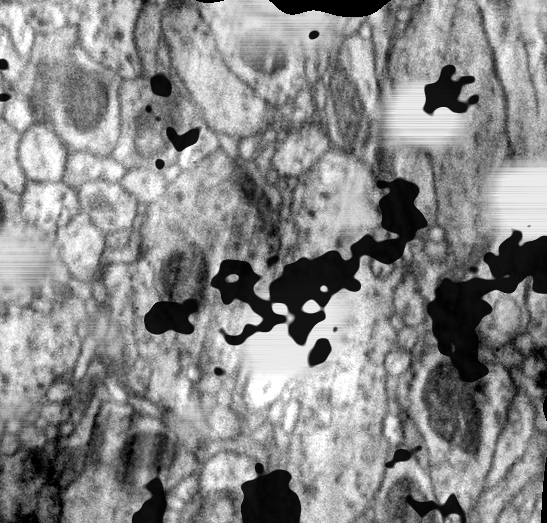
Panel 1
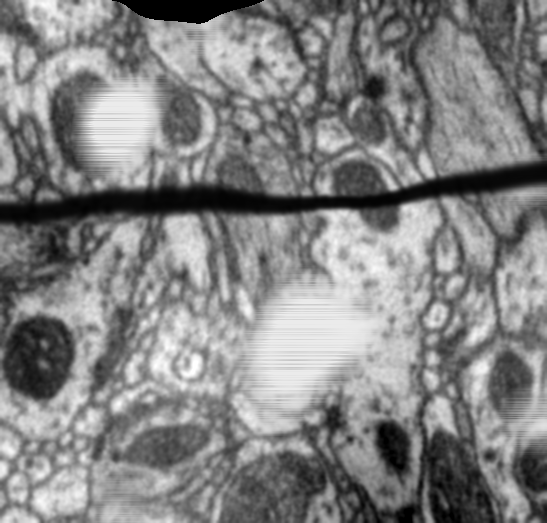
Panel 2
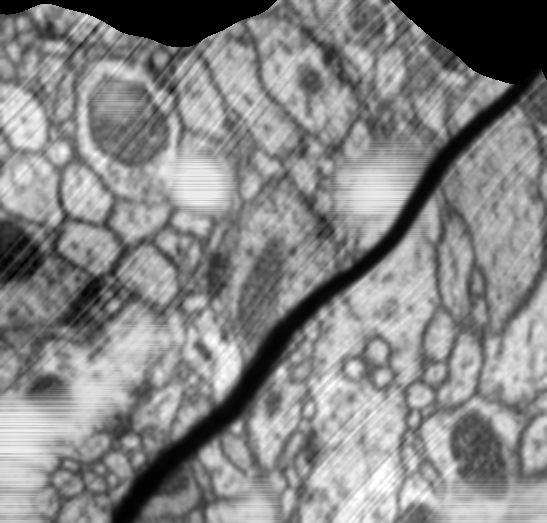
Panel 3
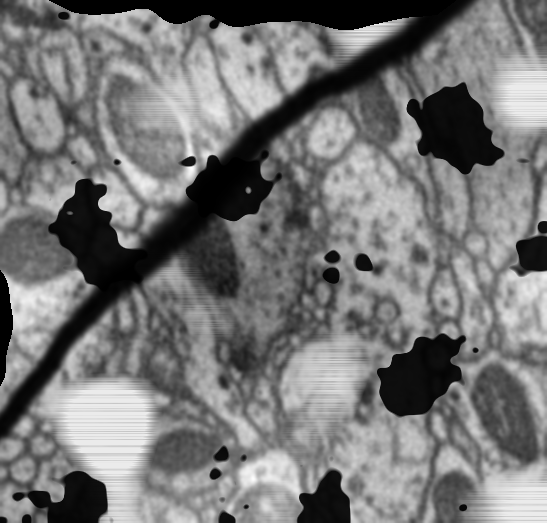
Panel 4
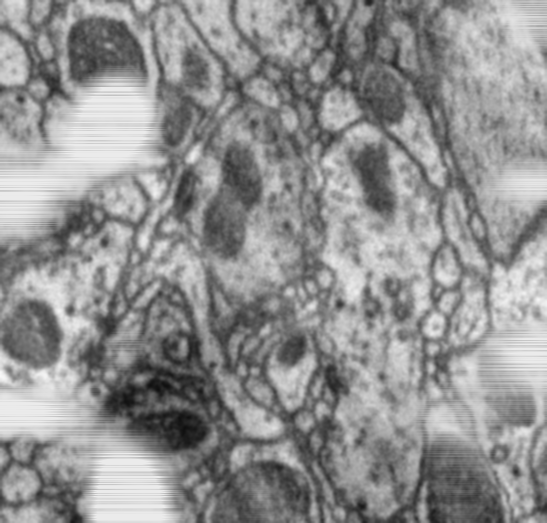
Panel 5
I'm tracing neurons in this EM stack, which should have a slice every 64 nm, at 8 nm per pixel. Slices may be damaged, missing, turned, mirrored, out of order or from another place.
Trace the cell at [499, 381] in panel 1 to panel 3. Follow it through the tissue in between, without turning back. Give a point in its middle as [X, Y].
[476, 444]

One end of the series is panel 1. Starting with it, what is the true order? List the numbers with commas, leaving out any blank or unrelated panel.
1, 4, 3, 5, 2

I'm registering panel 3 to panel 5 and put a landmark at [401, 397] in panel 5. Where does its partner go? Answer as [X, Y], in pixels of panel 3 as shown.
[376, 463]

